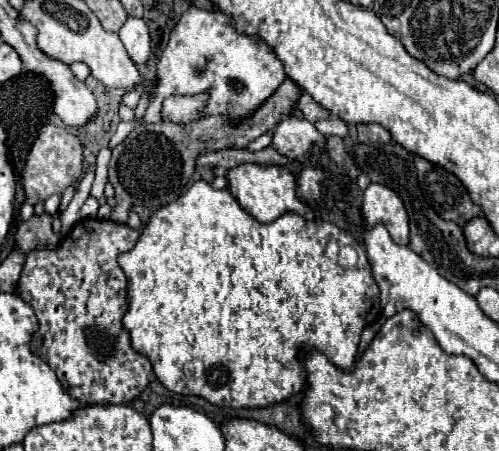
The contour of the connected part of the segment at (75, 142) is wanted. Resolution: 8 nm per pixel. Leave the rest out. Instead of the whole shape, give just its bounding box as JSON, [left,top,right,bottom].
[23,125,83,205]

